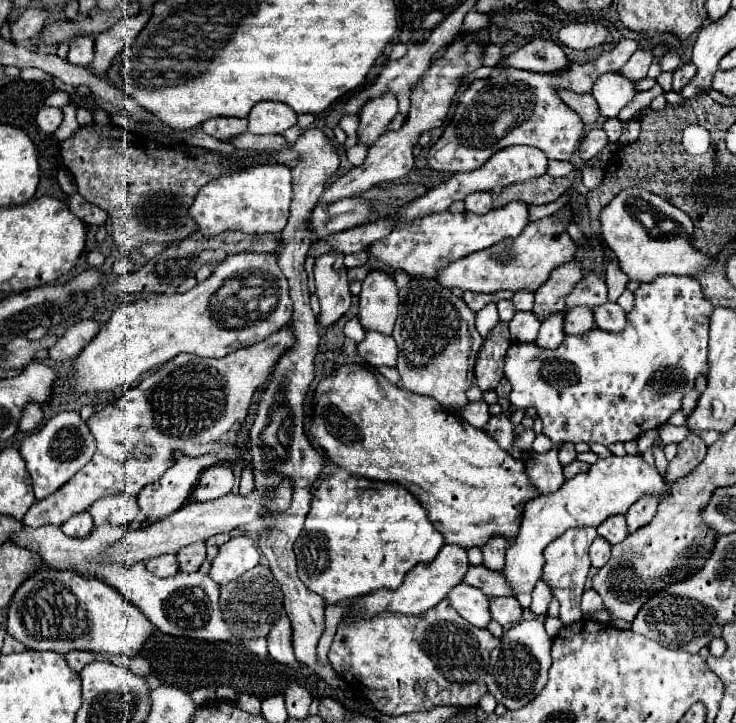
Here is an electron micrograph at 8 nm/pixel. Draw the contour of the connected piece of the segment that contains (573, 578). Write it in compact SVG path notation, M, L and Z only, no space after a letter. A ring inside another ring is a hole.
M576 527L554 539L544 551L542 579L552 589L578 589L580 599L582 587L578 581L586 581L590 569L588 549L594 537L598 537L594 527Z

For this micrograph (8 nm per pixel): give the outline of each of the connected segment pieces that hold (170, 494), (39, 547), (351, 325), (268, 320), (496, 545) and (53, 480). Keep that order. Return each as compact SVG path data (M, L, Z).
M214 453L204 457L176 457L176 465L156 483L146 485L138 493L138 507L148 519L162 519L178 511L190 497L200 473L218 463Z
M26 525L18 531L18 533L12 533L10 535L10 541L14 545L22 545L24 549L30 549L34 553L38 553L44 561L48 561L50 565L80 565L80 567L86 567L94 563L94 559L100 557L102 549L110 543L116 543L118 539L122 539L126 531L120 529L120 527L112 527L112 525L100 525L92 531L92 535L88 535L86 539L72 539L72 537L66 537L62 533L60 527L56 525L44 525L44 527L38 527L38 529L26 529Z
M350 319L350 321L346 323L346 327L344 327L344 333L346 333L354 343L358 343L358 341L366 335L366 331L362 331L360 327L362 327L362 325L358 323L358 319Z
M238 253L224 259L214 273L198 283L188 293L156 295L120 307L106 325L100 327L94 341L90 341L74 363L74 387L78 391L114 391L116 387L132 385L140 375L164 365L180 353L194 353L200 357L224 357L230 351L250 347L270 333L282 329L292 317L292 301L288 297L288 283L278 267L276 255L266 253Z
M492 537L488 541L488 545L482 547L482 555L484 555L484 565L488 569L494 569L494 571L502 571L502 565L504 565L504 557L506 557L506 547L508 543L502 539L502 537Z
M66 411L52 417L40 431L28 435L22 441L20 453L26 461L26 469L30 473L36 499L46 499L54 491L58 491L64 483L68 483L74 473L78 473L94 455L96 441L88 429L88 425L80 419L78 413Z

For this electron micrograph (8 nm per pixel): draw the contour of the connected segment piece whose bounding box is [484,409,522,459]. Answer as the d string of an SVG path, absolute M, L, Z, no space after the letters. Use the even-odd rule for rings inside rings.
M502 409L500 415L492 415L484 429L488 431L488 435L492 435L496 439L496 443L504 451L510 451L510 455L514 459L522 459L522 451L514 445L514 425L510 423L510 411L508 409Z

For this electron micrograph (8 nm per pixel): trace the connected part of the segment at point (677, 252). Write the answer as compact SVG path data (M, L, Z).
M640 187L622 189L606 207L602 207L600 231L604 243L608 243L620 259L620 265L624 263L624 273L636 281L652 281L658 275L696 277L698 271L712 263L712 257L696 251L688 241L694 233L692 219L666 199Z

